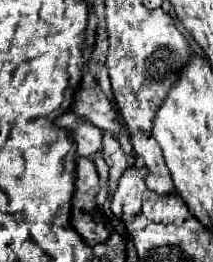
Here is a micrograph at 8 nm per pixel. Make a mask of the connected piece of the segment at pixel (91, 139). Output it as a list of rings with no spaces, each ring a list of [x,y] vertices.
[[[71,110],[57,118],[57,126],[63,126],[73,134],[79,156],[91,158],[103,146],[103,130],[93,126],[87,118],[81,118],[79,114],[73,114]]]

